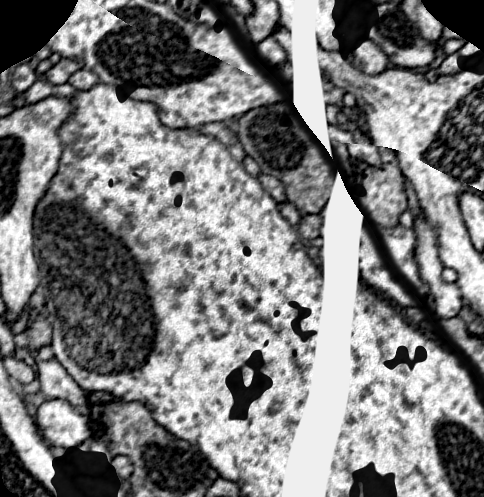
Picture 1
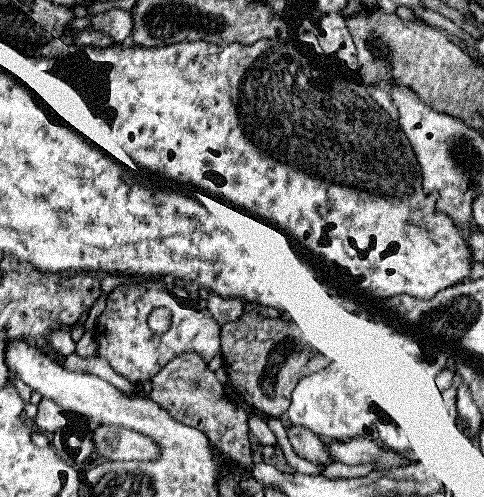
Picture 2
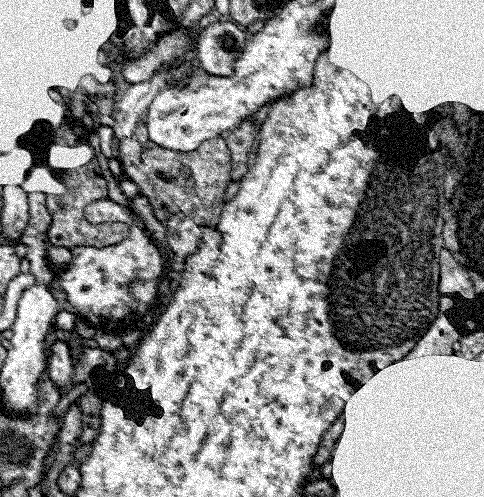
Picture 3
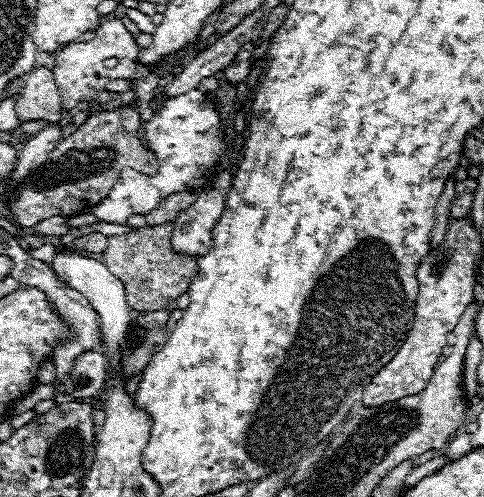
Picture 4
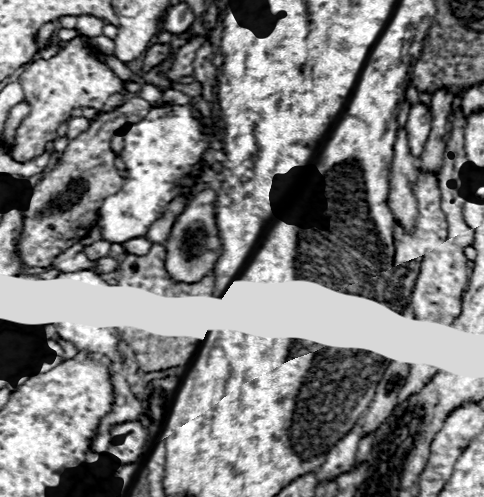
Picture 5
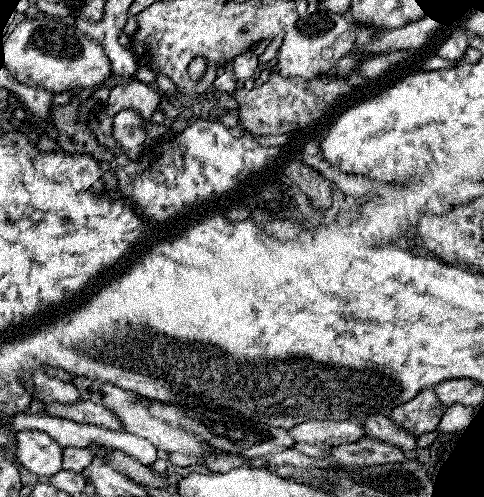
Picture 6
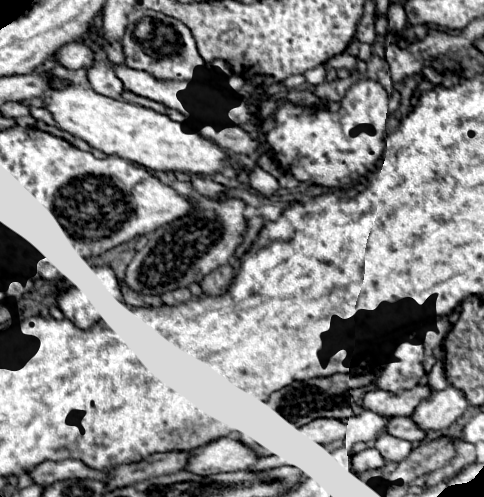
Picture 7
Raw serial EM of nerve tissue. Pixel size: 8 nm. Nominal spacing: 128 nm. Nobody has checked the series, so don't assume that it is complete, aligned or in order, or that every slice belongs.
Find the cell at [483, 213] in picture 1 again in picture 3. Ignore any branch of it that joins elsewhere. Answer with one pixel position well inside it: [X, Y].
[16, 210]

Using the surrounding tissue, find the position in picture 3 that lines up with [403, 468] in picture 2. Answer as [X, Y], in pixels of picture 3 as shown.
[182, 10]

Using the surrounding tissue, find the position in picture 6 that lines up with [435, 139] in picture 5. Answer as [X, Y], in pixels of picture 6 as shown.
[43, 403]

